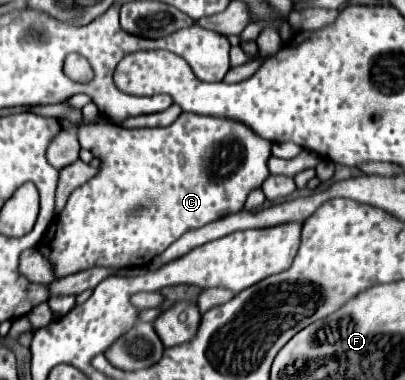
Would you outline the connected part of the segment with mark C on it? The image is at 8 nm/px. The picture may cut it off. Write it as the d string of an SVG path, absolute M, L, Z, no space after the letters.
M182 112L176 122L166 128L128 130L118 124L98 122L82 126L78 141L100 160L98 174L88 184L76 188L64 210L52 220L46 236L38 242L38 252L50 262L54 276L64 278L94 266L102 268L144 268L154 256L162 254L182 234L202 228L208 222L240 212L250 190L260 188L268 178L268 158L272 144L258 138L256 132L236 124L236 120L216 120L216 116L200 116Z

